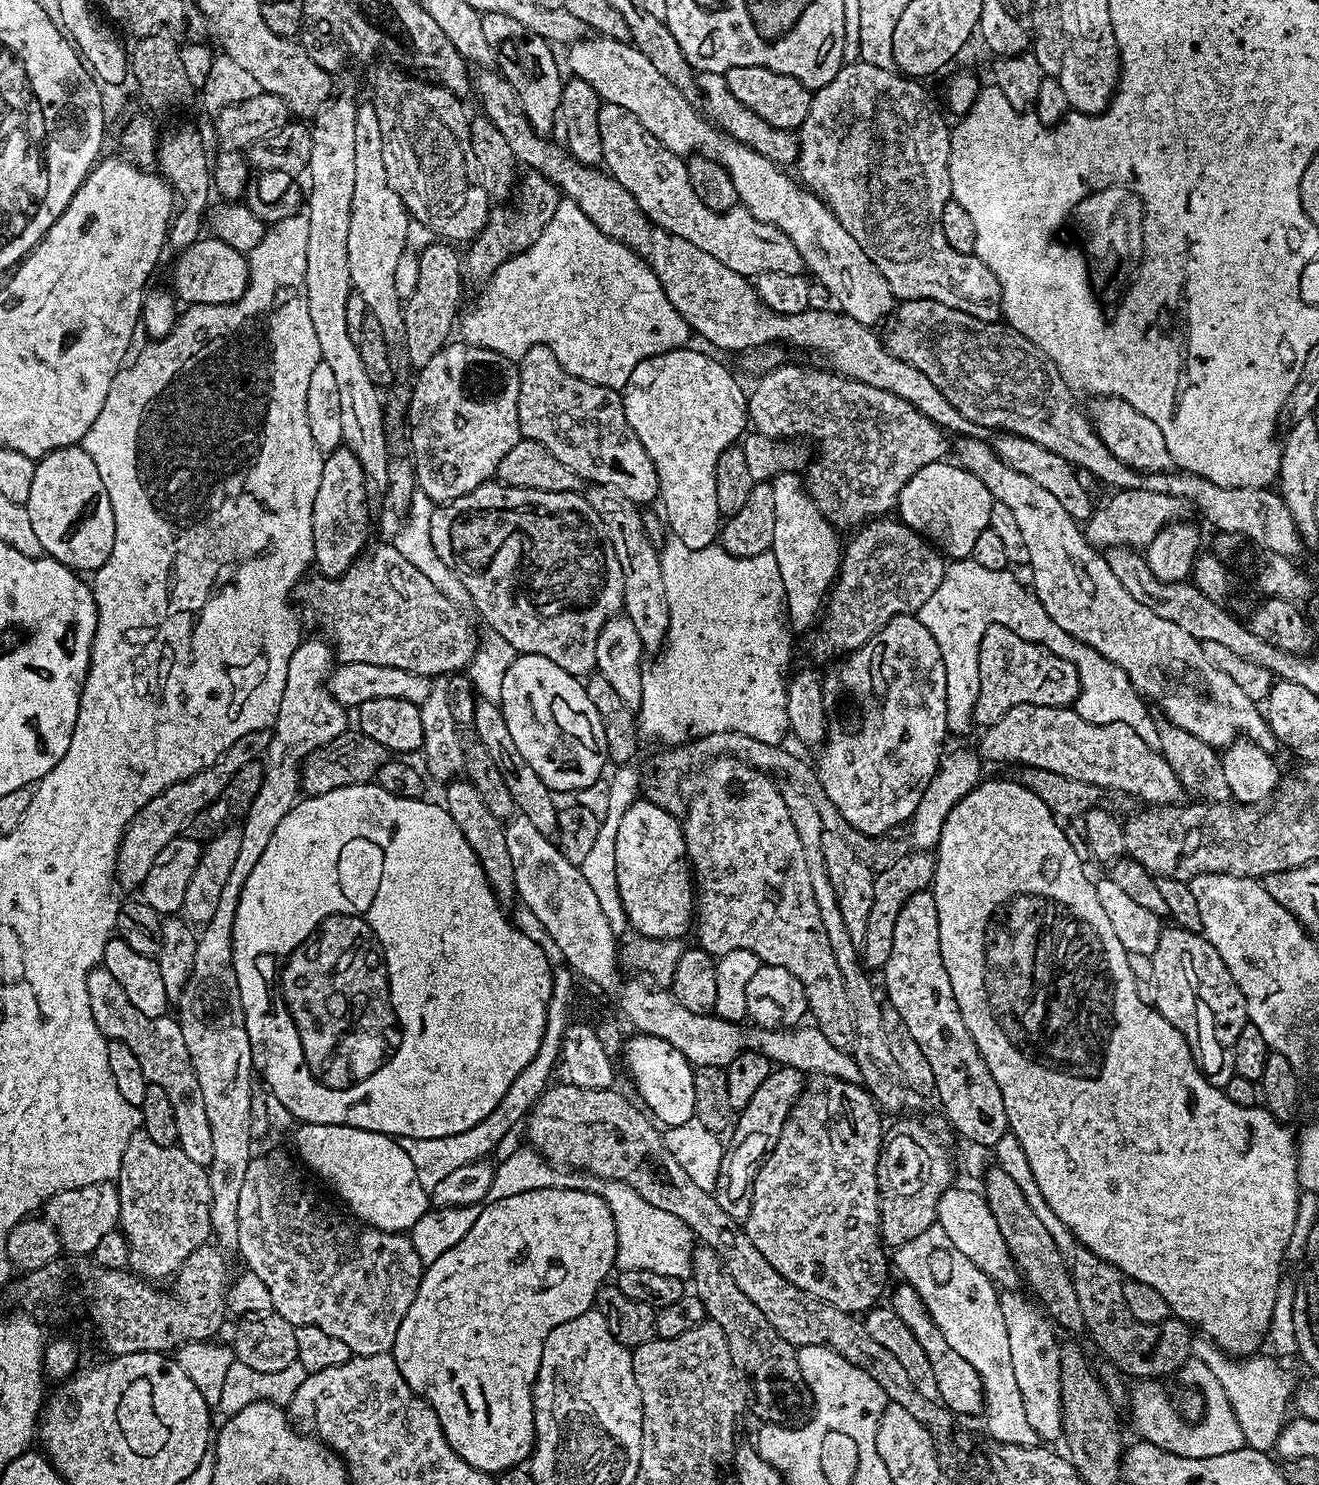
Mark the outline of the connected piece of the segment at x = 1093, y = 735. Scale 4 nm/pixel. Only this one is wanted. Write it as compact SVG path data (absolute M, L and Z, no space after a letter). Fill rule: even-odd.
M1037 704L1014 706L1009 712L1002 714L1002 718L998 718L996 724L987 725L983 732L984 737L980 740L978 752L985 761L997 760L1000 764L1040 767L1042 770L1050 770L1065 775L1066 778L1090 783L1112 793L1124 792L1137 801L1145 800L1143 803L1148 806L1179 804L1186 796L1174 770L1170 768L1170 762L1166 762L1166 758L1153 745L1146 743L1142 734L1138 734L1138 730L1122 722L1109 724L1086 722L1086 718L1079 716L1072 706L1067 708L1051 708Z

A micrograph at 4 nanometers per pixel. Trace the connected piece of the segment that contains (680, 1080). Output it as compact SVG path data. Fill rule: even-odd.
M644 1033L632 1036L622 1046L622 1061L624 1060L647 1111L668 1128L692 1120L695 1112L693 1065L680 1050L662 1038Z

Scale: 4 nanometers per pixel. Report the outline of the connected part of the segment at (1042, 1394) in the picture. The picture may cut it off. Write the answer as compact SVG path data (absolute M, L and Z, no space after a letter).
M1004 1290L999 1293L1002 1318L1006 1322L1006 1339L1010 1341L1010 1363L1014 1366L1014 1382L1018 1382L1018 1390L1022 1394L1022 1402L1026 1410L1026 1420L1036 1431L1037 1437L1044 1442L1059 1441L1064 1431L1064 1411L1060 1405L1060 1353L1062 1348L1059 1343L1056 1345L1058 1332L1035 1299L1021 1292L1020 1290Z

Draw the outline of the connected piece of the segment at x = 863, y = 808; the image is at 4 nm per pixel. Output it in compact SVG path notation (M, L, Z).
M905 614L895 616L882 630L878 630L860 648L847 653L840 664L840 672L832 672L825 675L822 680L824 690L824 713L828 716L826 725L826 739L823 741L822 749L824 753L820 756L820 761L815 761L814 767L820 777L822 788L826 790L826 795L834 806L838 808L843 818L854 828L864 835L878 836L885 832L891 832L899 824L907 825L915 814L916 807L922 801L923 792L934 778L936 770L940 765L942 753L946 746L943 744L944 736L949 735L946 726L946 666L942 662L942 650L938 650L938 642L934 642L934 634L922 626L919 615Z

